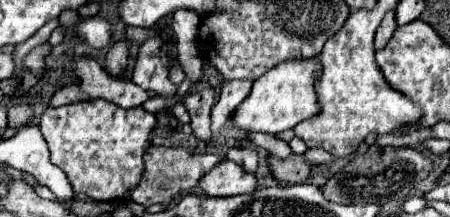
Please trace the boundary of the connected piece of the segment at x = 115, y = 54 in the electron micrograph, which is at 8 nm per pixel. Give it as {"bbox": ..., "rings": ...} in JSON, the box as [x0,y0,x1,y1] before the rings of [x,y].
{"bbox":[106,41,130,75],"rings":[[[118,41],[118,43],[114,43],[112,47],[110,47],[110,51],[108,51],[108,55],[106,55],[106,69],[108,69],[108,73],[110,75],[120,75],[124,69],[126,69],[126,65],[128,65],[128,57],[130,57],[130,45],[128,45],[128,41]]]}

